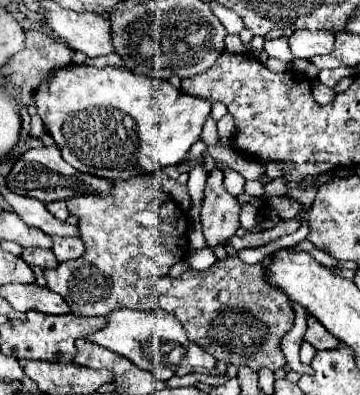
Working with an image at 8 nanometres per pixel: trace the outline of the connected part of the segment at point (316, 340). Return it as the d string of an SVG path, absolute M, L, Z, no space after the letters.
M308 317L308 331L304 335L304 341L308 341L318 351L340 347L340 341L332 333L328 333L326 327L316 317Z

